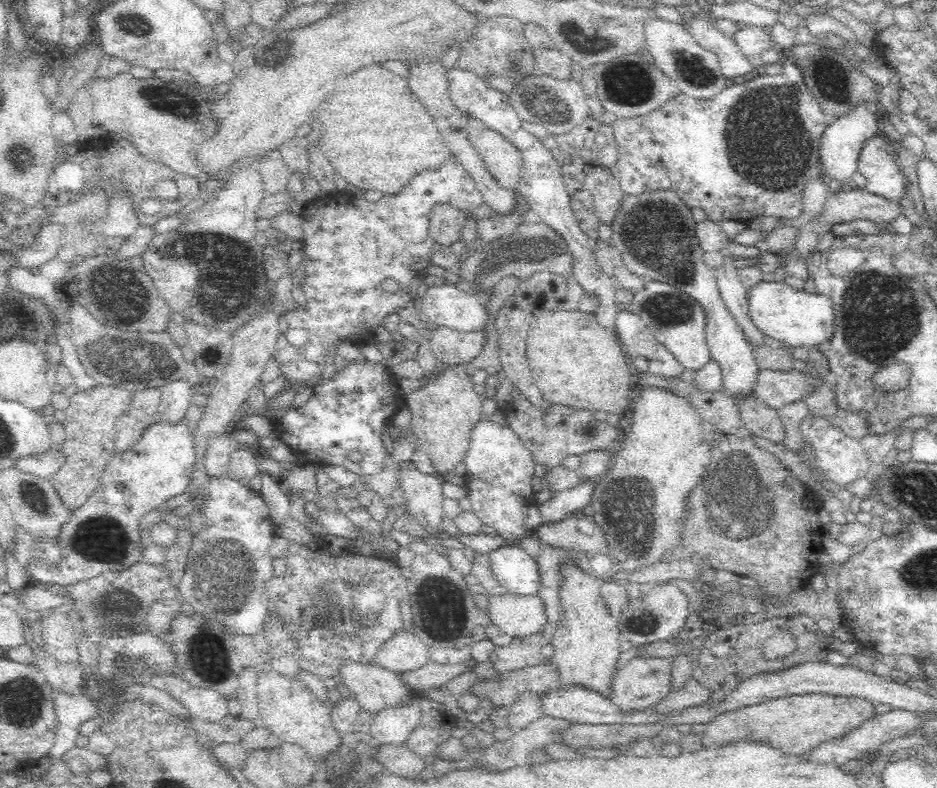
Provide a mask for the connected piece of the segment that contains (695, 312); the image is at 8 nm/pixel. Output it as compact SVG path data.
M646 281L644 290L629 300L615 304L616 313L628 311L640 317L656 340L672 353L687 371L696 372L708 366L711 352L707 345L707 315L700 303L675 286L656 281Z

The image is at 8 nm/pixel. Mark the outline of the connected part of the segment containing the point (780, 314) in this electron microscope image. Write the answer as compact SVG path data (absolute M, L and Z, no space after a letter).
M762 281L749 290L750 314L758 328L784 348L827 347L836 334L834 301L826 294L797 291L784 282Z

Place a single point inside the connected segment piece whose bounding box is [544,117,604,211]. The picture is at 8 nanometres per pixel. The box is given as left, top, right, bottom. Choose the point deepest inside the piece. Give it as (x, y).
(572, 149)

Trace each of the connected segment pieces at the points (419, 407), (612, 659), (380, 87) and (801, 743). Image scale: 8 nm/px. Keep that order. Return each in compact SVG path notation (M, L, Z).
M459 366L442 367L434 376L428 377L427 384L414 391L413 394L405 395L407 408L411 411L411 432L418 441L418 448L424 451L431 461L434 476L444 480L449 478L448 472L452 472L462 460L466 458L471 444L471 430L482 420L483 396L477 393L472 380L468 378L464 370Z
M583 568L568 570L567 576L560 594L560 622L553 628L553 655L549 661L556 666L560 678L557 686L582 686L610 700L614 694L612 683L616 674L616 664L620 658L621 645L625 641L620 633L617 618L608 616L606 603L600 595L604 578L597 578Z
M368 66L340 78L336 84L336 94L320 106L320 120L326 126L322 152L347 184L360 190L394 194L418 172L448 160L450 152L444 146L442 134L432 116L416 100L408 80L382 66Z
M828 694L791 695L746 706L734 712L717 716L712 724L706 724L704 744L726 744L732 740L764 740L786 746L796 754L806 754L818 745L856 730L876 714L875 704L862 698L833 696Z

